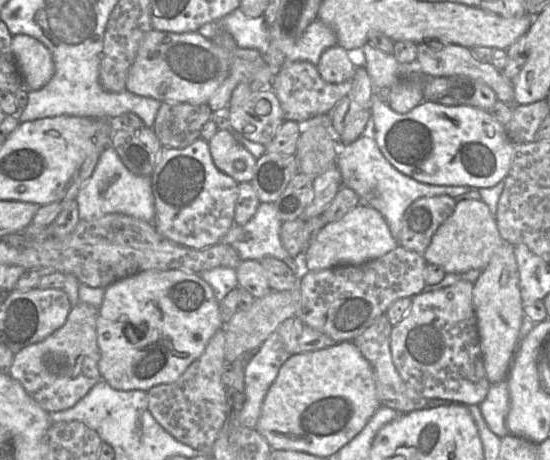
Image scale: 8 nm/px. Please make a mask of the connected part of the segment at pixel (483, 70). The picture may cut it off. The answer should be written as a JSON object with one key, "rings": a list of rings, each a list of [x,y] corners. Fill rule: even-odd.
{"rings":[[[436,40],[424,41],[417,44],[417,58],[414,61],[418,71],[424,76],[451,77],[461,75],[481,81],[489,86],[497,96],[497,99],[509,106],[514,106],[514,87],[502,71],[499,71],[491,63],[478,60],[470,48],[454,44],[443,44]]]}

